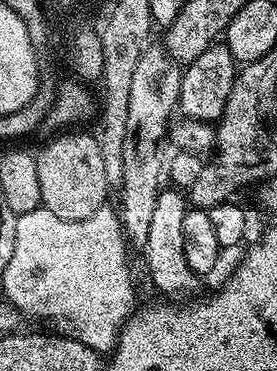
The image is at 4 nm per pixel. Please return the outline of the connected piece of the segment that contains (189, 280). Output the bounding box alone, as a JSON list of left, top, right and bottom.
[144,187,200,299]

